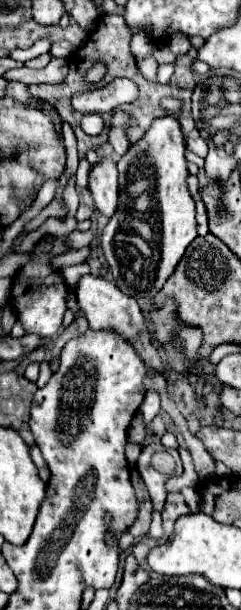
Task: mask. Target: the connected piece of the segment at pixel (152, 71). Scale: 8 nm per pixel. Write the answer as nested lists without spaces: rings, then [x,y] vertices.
[[[148,53],[148,55],[138,63],[138,67],[140,67],[140,73],[142,73],[148,81],[156,81],[158,63],[156,63],[156,59],[152,57],[152,53]]]

